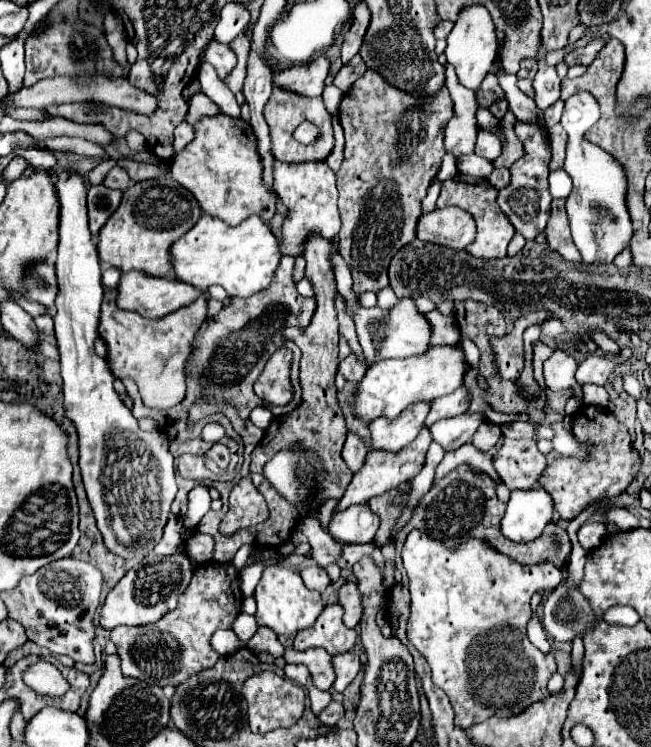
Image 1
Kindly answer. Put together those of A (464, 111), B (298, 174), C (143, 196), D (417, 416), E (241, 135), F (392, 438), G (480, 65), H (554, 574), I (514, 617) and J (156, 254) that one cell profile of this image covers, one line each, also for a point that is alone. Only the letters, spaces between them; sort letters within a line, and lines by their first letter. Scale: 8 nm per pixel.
A
B
C J
D F
E
G
H I

